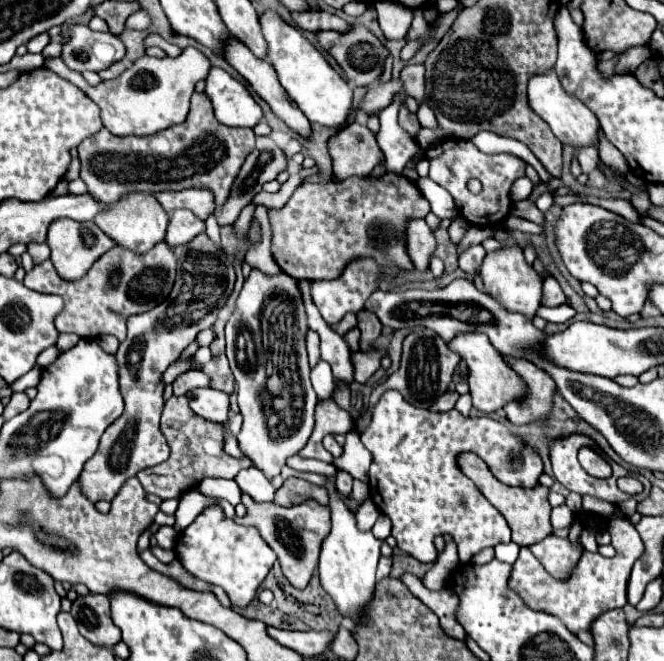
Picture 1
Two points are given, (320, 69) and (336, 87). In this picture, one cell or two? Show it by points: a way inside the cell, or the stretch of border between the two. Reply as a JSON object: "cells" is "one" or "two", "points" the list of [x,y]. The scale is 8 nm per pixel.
{"cells":"one","points":[[325,81]]}

